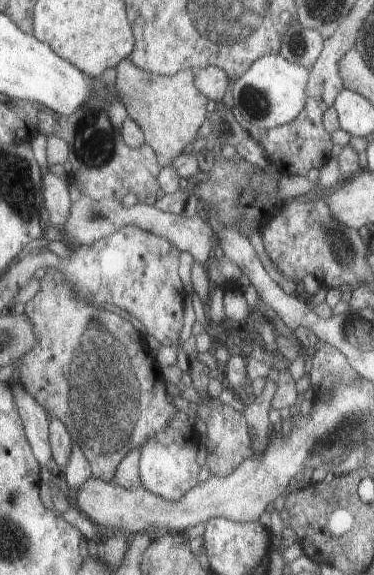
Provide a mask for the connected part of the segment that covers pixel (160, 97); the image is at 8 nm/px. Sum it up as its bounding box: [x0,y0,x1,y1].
[115,57,209,167]

